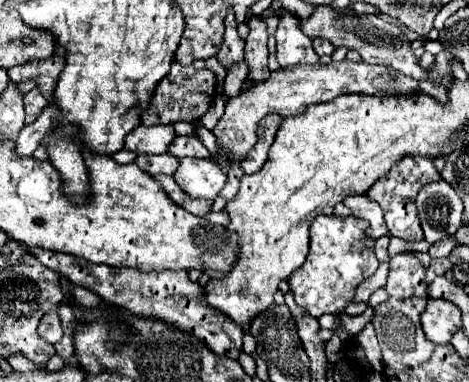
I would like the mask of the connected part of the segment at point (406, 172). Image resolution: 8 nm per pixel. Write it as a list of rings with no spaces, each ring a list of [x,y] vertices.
[[[407,156],[407,158],[401,158],[387,172],[387,176],[379,178],[379,182],[375,182],[369,188],[367,196],[381,204],[391,236],[397,236],[401,240],[421,240],[423,238],[421,222],[419,222],[419,216],[417,216],[417,208],[415,208],[415,196],[421,190],[421,186],[425,186],[429,182],[437,182],[439,178],[441,178],[441,174],[433,166],[431,158],[427,158],[427,156]]]

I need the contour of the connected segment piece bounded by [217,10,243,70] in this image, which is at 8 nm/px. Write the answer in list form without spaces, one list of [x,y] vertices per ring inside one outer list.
[[[231,10],[225,18],[225,42],[217,54],[217,60],[225,70],[229,70],[235,62],[243,60],[243,40],[237,34],[237,22]]]

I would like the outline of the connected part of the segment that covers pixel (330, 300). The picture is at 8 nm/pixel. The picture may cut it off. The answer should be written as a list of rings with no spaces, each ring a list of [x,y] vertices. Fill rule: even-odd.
[[[317,216],[311,224],[311,246],[305,264],[289,278],[295,302],[313,318],[341,312],[355,294],[355,288],[375,274],[379,260],[373,252],[375,240],[367,238],[367,222],[347,216]]]

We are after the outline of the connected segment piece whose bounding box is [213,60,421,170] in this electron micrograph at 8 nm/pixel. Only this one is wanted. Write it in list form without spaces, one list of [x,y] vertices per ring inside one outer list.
[[[331,62],[331,64],[299,64],[291,68],[279,68],[270,73],[265,82],[258,83],[251,90],[229,98],[225,106],[225,114],[215,126],[213,134],[219,142],[219,156],[225,160],[213,158],[223,170],[229,170],[229,164],[241,162],[247,152],[257,142],[257,124],[271,112],[291,112],[291,116],[301,114],[307,106],[333,100],[343,94],[367,94],[367,96],[407,96],[415,98],[419,94],[419,80],[399,74],[397,70],[389,70],[385,66],[375,66],[367,62]]]

